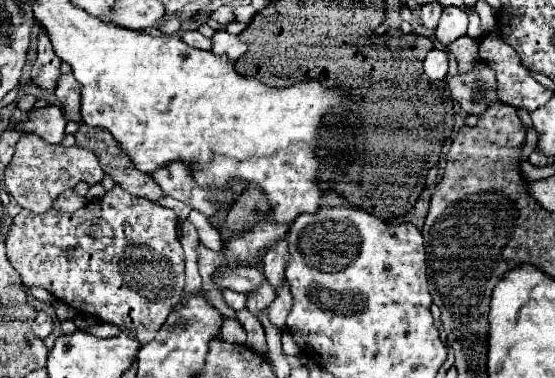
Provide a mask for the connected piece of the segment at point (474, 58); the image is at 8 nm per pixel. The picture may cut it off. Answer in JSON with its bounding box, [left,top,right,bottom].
[449,37,479,73]

